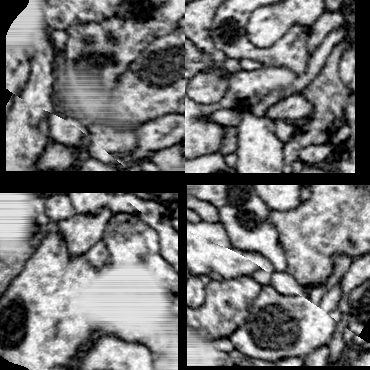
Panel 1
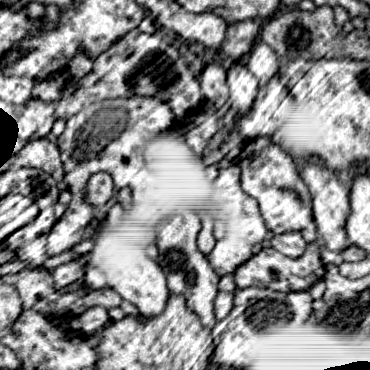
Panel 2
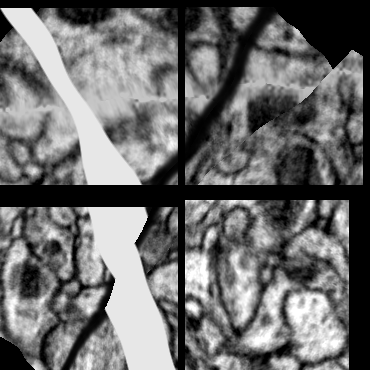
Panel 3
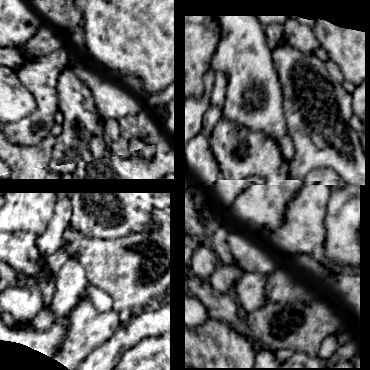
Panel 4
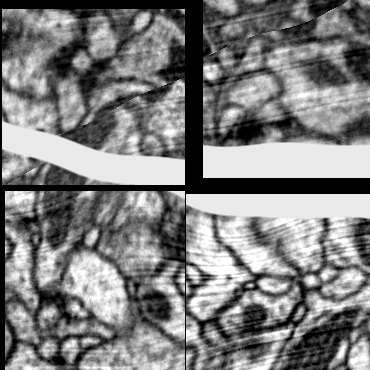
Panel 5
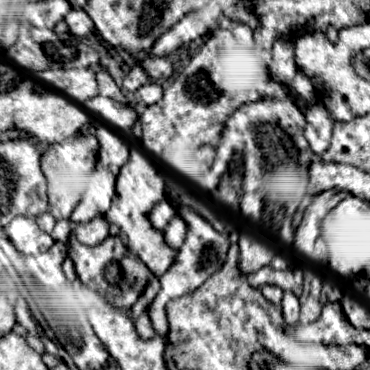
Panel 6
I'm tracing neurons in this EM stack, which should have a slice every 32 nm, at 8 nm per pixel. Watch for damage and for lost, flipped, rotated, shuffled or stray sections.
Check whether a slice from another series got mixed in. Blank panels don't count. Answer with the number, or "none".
none

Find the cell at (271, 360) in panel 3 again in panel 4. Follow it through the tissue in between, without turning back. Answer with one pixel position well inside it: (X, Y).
(9, 57)

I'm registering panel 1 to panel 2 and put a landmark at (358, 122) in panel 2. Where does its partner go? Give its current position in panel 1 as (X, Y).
(55, 318)

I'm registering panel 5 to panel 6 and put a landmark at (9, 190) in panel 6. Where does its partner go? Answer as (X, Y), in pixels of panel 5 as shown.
(360, 244)

